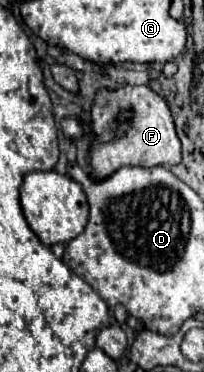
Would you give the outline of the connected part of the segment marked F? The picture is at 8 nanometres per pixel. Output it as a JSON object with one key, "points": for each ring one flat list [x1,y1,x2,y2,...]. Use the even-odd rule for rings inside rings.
{"points":[[125,85,117,91,101,89,97,93,95,105,91,109,91,177,107,179,119,167,155,167,155,165,177,165,181,163,181,143,175,133,173,115,163,97,153,93,149,87,131,87],[121,109,131,109,131,125,123,137,117,137,115,131,107,133,107,129,117,129,117,113]]}

